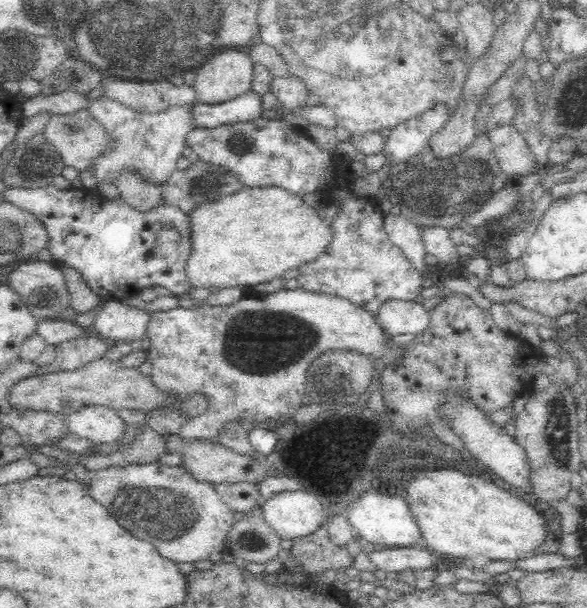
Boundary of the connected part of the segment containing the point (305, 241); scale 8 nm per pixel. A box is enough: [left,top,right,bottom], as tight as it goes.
[186,186,335,288]

